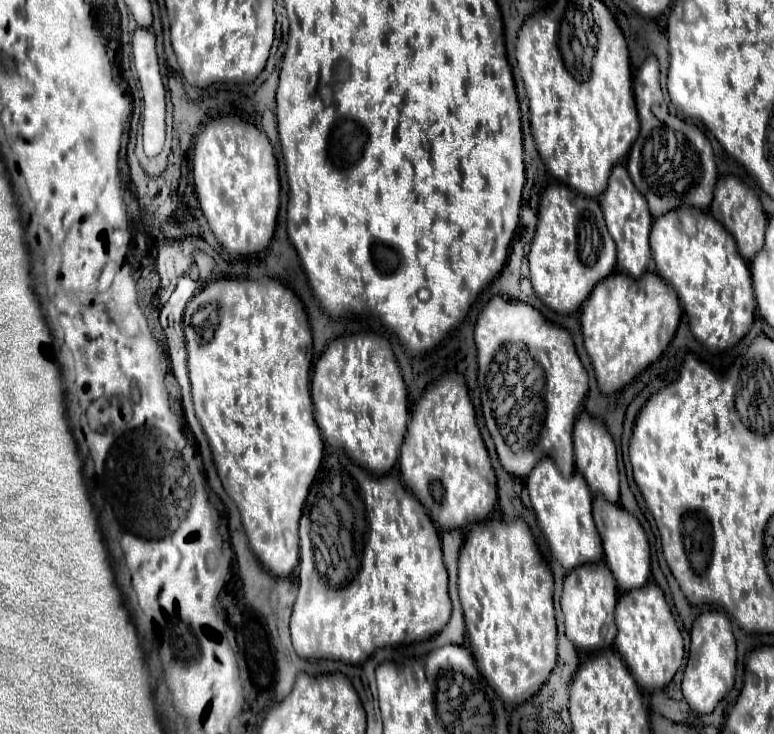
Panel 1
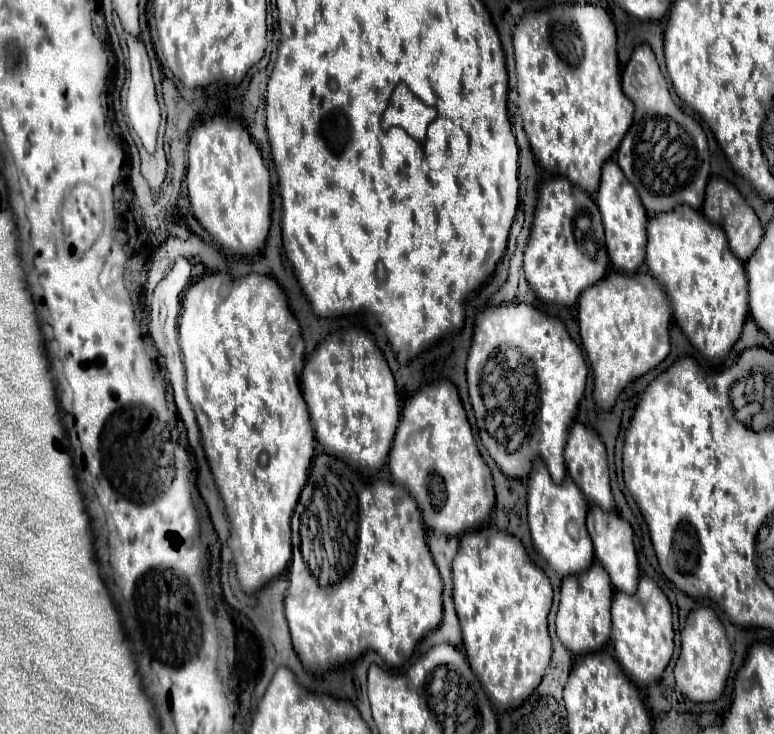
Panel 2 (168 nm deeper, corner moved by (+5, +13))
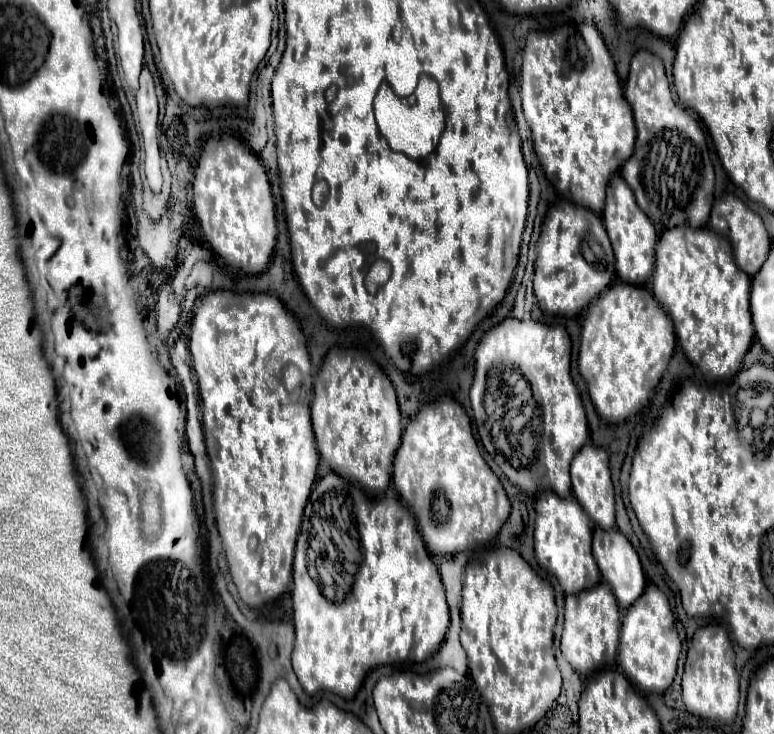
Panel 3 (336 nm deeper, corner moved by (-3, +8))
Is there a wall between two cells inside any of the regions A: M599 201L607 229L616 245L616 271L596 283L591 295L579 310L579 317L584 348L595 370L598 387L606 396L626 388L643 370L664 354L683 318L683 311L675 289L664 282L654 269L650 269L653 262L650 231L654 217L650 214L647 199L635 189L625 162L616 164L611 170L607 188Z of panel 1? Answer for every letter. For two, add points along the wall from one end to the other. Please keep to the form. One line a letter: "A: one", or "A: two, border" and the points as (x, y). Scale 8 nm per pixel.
A: two, border (650, 269), (637, 278), (621, 270), (616, 271)

